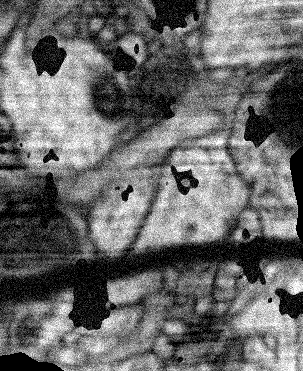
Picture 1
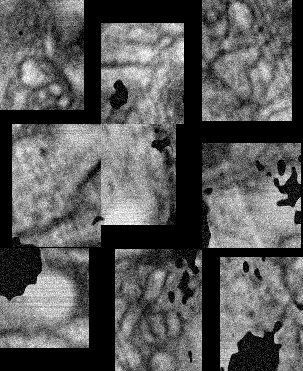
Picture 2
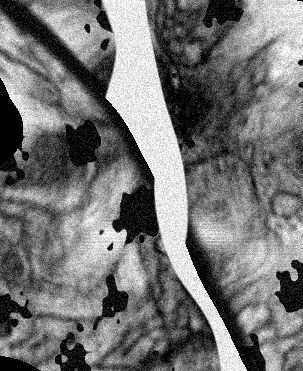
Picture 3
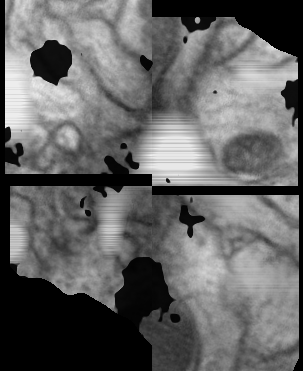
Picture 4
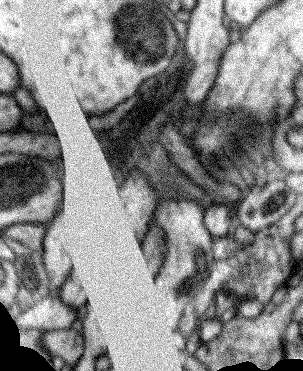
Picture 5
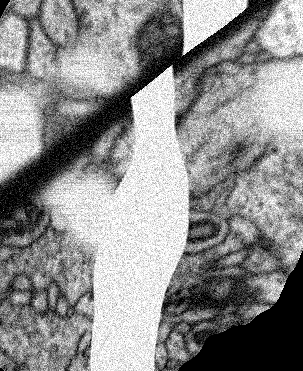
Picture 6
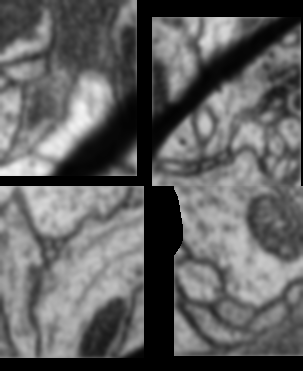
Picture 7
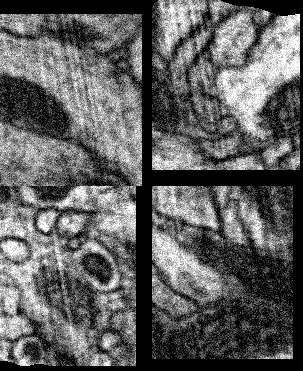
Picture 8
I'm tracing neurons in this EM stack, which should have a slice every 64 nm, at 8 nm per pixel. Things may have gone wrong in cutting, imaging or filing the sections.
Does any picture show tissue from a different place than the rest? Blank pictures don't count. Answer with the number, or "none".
none

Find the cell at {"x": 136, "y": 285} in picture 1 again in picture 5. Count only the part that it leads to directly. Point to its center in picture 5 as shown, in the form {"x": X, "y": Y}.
{"x": 53, "y": 313}

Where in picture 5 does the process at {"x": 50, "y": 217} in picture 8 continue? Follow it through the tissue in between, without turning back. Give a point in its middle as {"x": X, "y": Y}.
{"x": 223, "y": 249}

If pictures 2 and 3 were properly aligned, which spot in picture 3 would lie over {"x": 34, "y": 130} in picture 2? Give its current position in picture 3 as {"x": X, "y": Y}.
{"x": 217, "y": 259}

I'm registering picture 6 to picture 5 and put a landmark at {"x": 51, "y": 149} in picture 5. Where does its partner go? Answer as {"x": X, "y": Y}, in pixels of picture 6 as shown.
{"x": 58, "y": 110}

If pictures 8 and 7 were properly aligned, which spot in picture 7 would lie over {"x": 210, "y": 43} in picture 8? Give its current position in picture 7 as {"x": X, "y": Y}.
{"x": 210, "y": 307}

